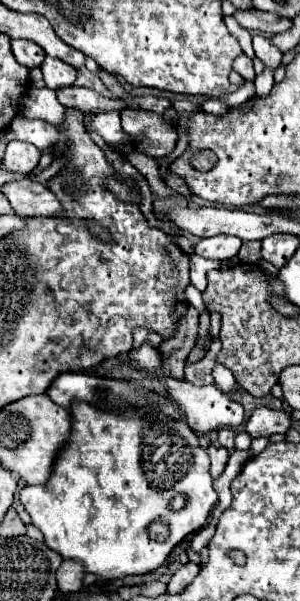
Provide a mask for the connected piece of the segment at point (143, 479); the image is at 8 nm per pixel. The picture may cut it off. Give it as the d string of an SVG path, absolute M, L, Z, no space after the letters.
M73 407L71 415L73 435L69 447L61 451L61 459L57 459L49 481L21 489L19 499L31 523L43 533L49 549L57 551L63 559L83 563L87 573L101 579L123 579L157 569L183 537L207 525L217 505L207 451L199 447L197 435L185 423L171 423L171 429L163 431L167 433L167 441L155 447L153 433L157 429L139 415L109 415L109 411L93 411L93 407Z

